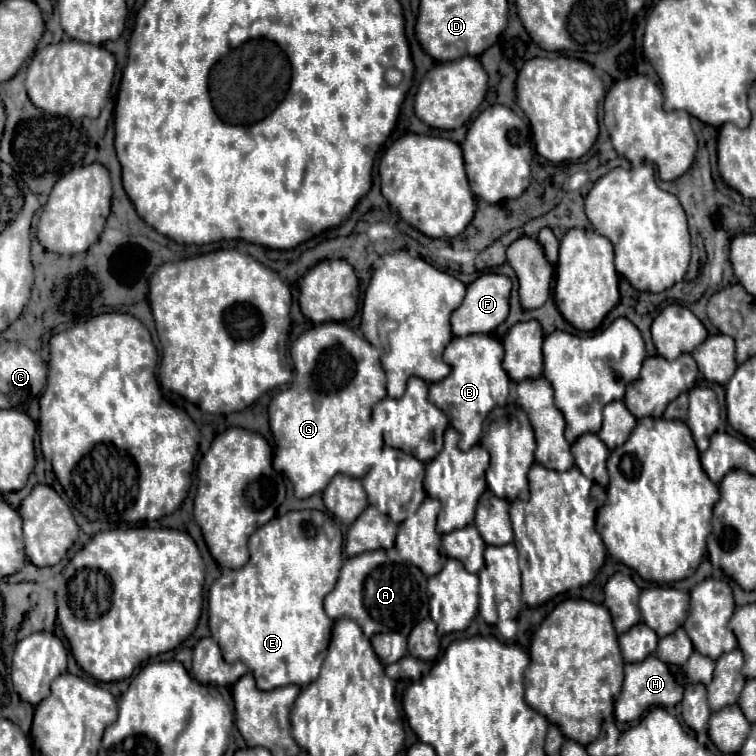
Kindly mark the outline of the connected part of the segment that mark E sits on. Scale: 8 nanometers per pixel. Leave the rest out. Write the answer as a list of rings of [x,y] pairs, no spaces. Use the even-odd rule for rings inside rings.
[[[300,510],[276,516],[258,528],[248,542],[250,562],[238,570],[226,570],[214,580],[208,592],[208,626],[218,642],[224,660],[244,662],[256,676],[260,690],[272,690],[286,684],[308,686],[319,676],[328,650],[332,620],[322,608],[322,600],[332,592],[342,566],[340,526],[320,510]]]

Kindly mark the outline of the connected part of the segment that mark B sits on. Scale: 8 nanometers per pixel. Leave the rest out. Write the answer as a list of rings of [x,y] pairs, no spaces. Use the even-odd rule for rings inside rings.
[[[472,334],[466,338],[452,338],[444,350],[444,362],[452,368],[450,374],[430,384],[430,400],[436,404],[448,418],[450,424],[460,432],[460,450],[468,450],[480,442],[482,424],[488,412],[496,406],[504,406],[510,392],[510,378],[502,368],[504,346],[488,334]]]

